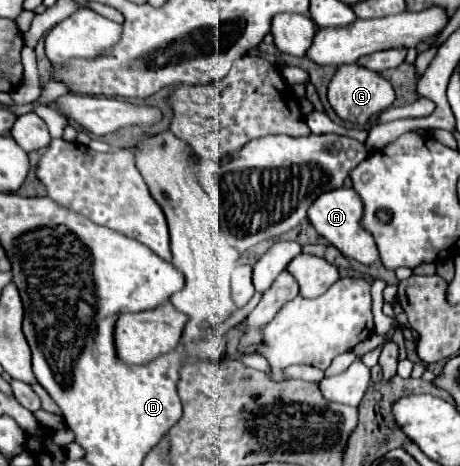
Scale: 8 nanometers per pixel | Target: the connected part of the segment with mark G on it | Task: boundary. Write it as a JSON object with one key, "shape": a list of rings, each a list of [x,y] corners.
{"shape":[[[340,65],[334,79],[328,85],[328,101],[342,121],[366,123],[370,117],[380,115],[384,109],[392,105],[394,89],[386,79],[382,79],[378,73],[370,69],[362,69],[358,65]]]}

